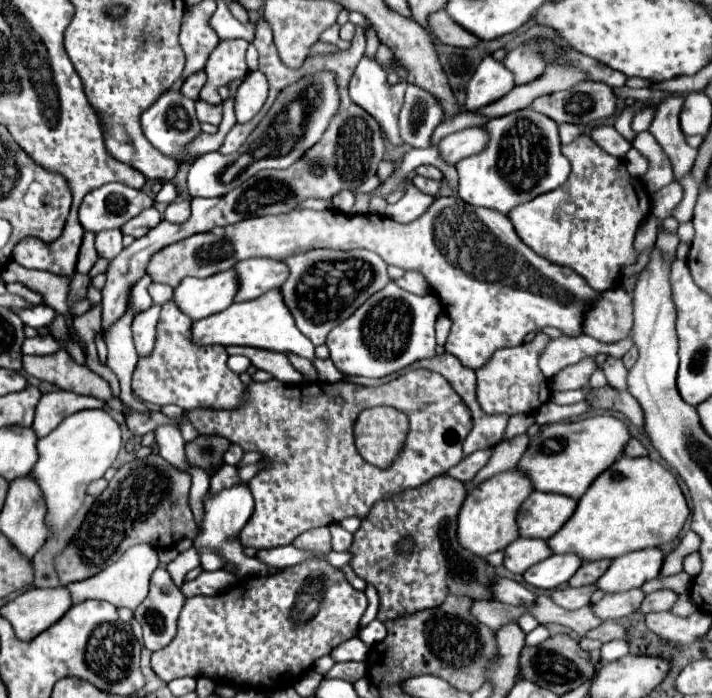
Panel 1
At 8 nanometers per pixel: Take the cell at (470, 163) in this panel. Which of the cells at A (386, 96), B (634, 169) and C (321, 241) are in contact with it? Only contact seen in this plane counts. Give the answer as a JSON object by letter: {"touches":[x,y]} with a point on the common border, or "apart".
{"A":"apart","B":"apart","C":{"touches":[481,206]}}

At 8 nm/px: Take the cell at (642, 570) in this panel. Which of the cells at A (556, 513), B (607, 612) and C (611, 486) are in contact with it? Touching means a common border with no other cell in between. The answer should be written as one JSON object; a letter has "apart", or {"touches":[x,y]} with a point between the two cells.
{"A":"apart","B":{"touches":[622,591]},"C":{"touches":[637,549]}}

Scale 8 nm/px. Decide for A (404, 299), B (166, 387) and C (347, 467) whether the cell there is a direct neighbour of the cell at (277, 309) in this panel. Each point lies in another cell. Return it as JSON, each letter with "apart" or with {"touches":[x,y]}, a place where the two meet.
{"A":{"touches":[336,367]},"B":{"touches":[199,344]},"C":{"touches":[329,382]}}

